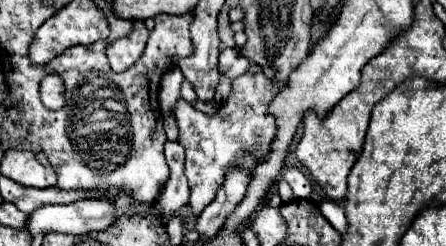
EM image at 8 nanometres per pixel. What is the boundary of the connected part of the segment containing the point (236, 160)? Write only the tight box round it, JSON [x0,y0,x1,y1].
[174,64,284,216]

